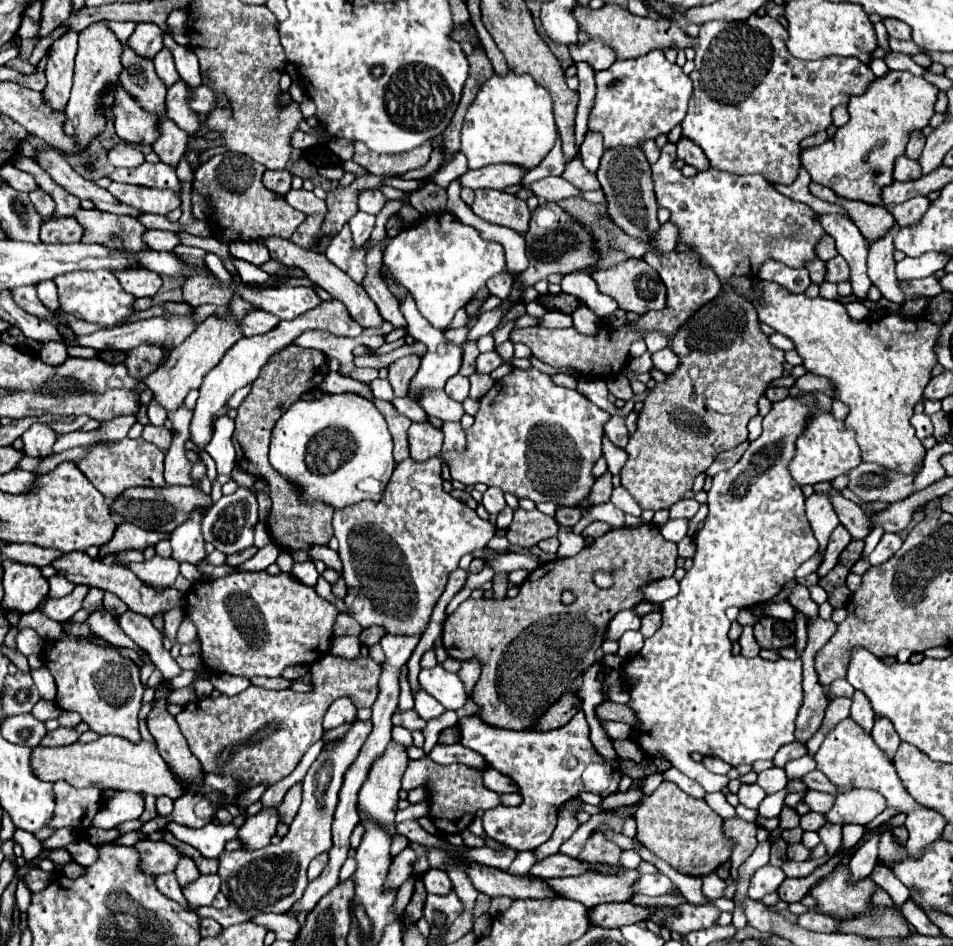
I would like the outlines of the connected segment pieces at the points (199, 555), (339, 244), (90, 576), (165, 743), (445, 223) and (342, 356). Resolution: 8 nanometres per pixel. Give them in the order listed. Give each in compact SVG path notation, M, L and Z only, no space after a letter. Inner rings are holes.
M194 511L186 523L182 523L176 531L170 533L170 545L172 545L170 557L174 561L198 565L206 557L200 523L202 523L202 511Z
M344 225L344 229L340 231L340 235L336 235L328 249L324 251L324 255L336 265L340 267L344 273L348 273L358 285L362 285L362 279L366 275L366 263L364 263L364 257L370 249L370 241L366 241L362 247L354 247L352 243L352 233L350 233L350 227Z
M72 551L60 559L56 559L54 563L54 569L64 575L68 581L72 581L74 585L88 585L88 587L96 587L96 589L102 589L102 591L110 591L114 593L116 597L120 597L130 611L136 611L148 619L152 619L154 615L160 615L160 613L166 613L174 607L182 609L184 607L184 593L182 591L176 591L176 589L162 589L162 591L156 591L154 587L148 587L146 583L140 583L140 579L126 567L118 567L118 565L106 565L98 559L90 559L86 553L82 551Z
M168 681L158 683L156 695L154 695L154 705L152 711L146 717L148 731L154 737L160 755L172 767L172 771L184 779L184 783L200 783L200 775L204 773L196 757L192 757L186 739L182 737L176 719L168 713L168 695L172 691L172 685Z
M450 213L426 219L424 227L402 229L384 251L384 263L414 297L418 311L438 329L444 329L454 313L474 299L490 277L506 269L504 247L484 241L474 227L460 223Z
M312 329L312 331L304 331L302 335L296 337L296 341L293 341L292 344L298 347L314 347L314 349L320 349L322 353L326 355L332 355L336 357L342 367L340 367L340 375L348 375L350 371L354 371L354 355L352 355L352 349L356 345L365 345L365 346L375 346L375 348L380 347L385 343L385 339L380 335L367 336L365 334L360 334L358 337L336 337L332 335L330 331L320 331L320 329Z

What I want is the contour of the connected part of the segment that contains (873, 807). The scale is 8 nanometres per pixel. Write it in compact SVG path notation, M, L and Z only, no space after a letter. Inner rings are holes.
M850 789L836 797L834 807L824 815L830 823L868 825L886 809L886 799L872 789Z

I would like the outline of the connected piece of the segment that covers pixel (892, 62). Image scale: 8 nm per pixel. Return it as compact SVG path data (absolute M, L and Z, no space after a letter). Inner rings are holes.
M890 51L890 53L886 53L884 63L888 65L888 69L894 69L894 71L910 71L912 75L918 75L918 77L922 77L922 73L924 73L924 69L920 65L916 65L912 61L912 57L908 57L904 53Z

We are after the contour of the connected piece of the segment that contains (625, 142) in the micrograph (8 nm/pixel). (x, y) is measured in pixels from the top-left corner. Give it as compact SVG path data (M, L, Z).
M650 51L644 57L616 61L608 69L596 73L596 103L590 113L588 129L600 131L604 147L638 147L646 139L670 133L688 109L692 81L676 63L668 63L662 51Z

